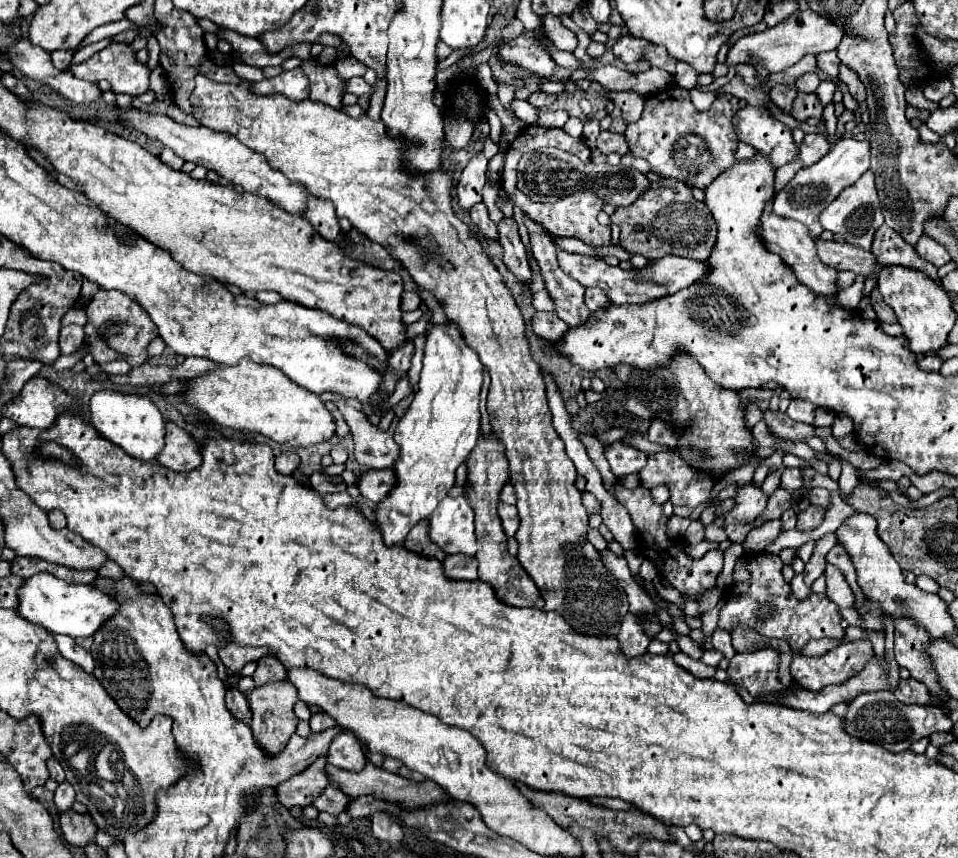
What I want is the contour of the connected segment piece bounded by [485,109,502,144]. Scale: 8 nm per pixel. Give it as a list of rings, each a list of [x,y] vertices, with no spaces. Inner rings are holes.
[[[493,109],[489,110],[486,115],[486,120],[490,125],[489,137],[499,144],[500,134],[501,134],[501,122]],[[491,111],[491,112],[490,112]]]

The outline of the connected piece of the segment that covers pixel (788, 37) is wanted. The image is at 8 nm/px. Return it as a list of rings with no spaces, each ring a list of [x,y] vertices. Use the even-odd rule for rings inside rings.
[[[796,11],[790,19],[778,23],[776,27],[768,27],[762,33],[748,33],[740,37],[728,51],[726,67],[736,65],[752,65],[754,69],[768,69],[770,73],[784,71],[798,63],[804,55],[818,55],[822,51],[832,51],[838,47],[842,35],[846,33],[844,27],[820,17],[814,11]]]

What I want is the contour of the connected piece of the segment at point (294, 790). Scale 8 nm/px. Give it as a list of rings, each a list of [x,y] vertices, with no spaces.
[[[320,756],[302,773],[280,783],[276,787],[276,797],[284,807],[306,807],[310,805],[328,785],[328,779],[322,771],[327,763],[326,756]]]

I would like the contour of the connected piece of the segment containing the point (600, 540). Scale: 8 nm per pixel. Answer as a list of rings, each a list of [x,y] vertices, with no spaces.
[[[590,529],[586,537],[588,537],[588,541],[590,541],[598,551],[606,551],[606,549],[608,549],[608,541],[600,535],[598,529]]]

